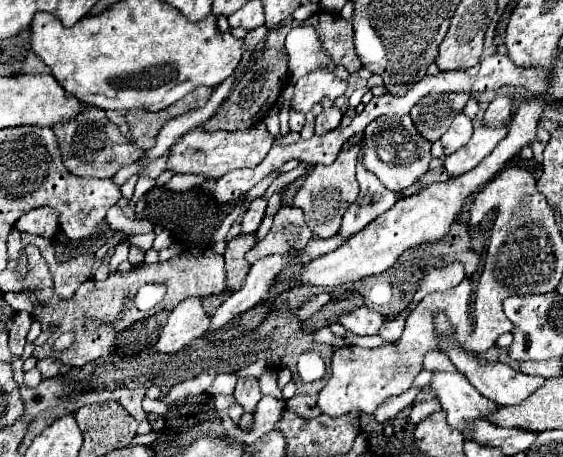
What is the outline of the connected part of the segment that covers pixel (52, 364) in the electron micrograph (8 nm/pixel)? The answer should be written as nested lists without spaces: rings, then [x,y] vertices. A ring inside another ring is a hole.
[[[43,358],[43,360],[37,362],[37,368],[41,370],[41,374],[43,374],[45,378],[53,378],[53,376],[57,376],[59,366],[61,366],[61,362],[59,362],[57,358]]]

